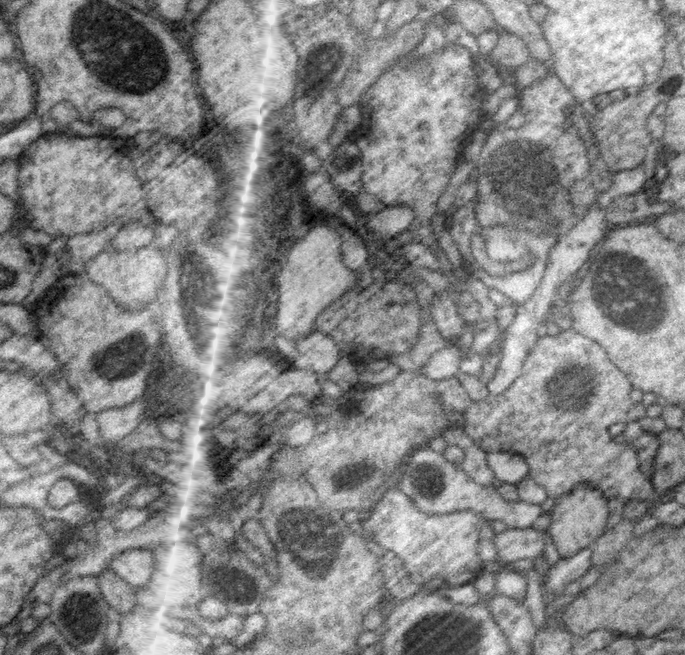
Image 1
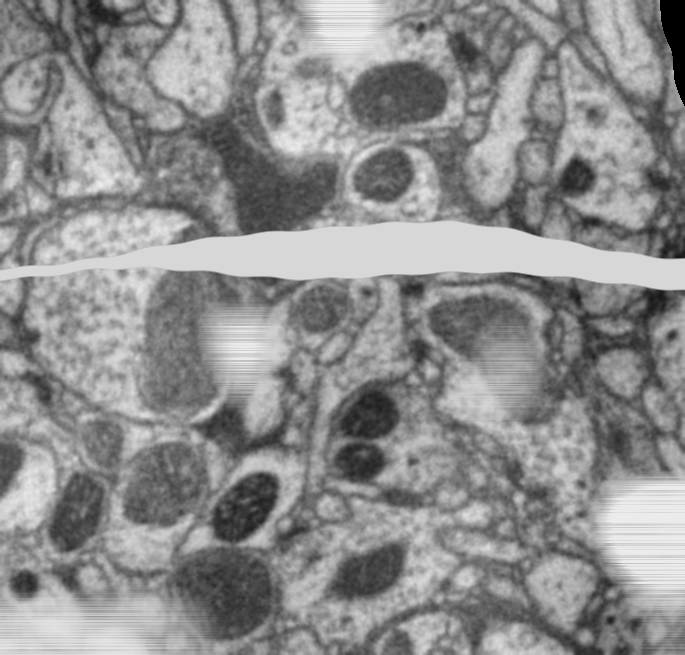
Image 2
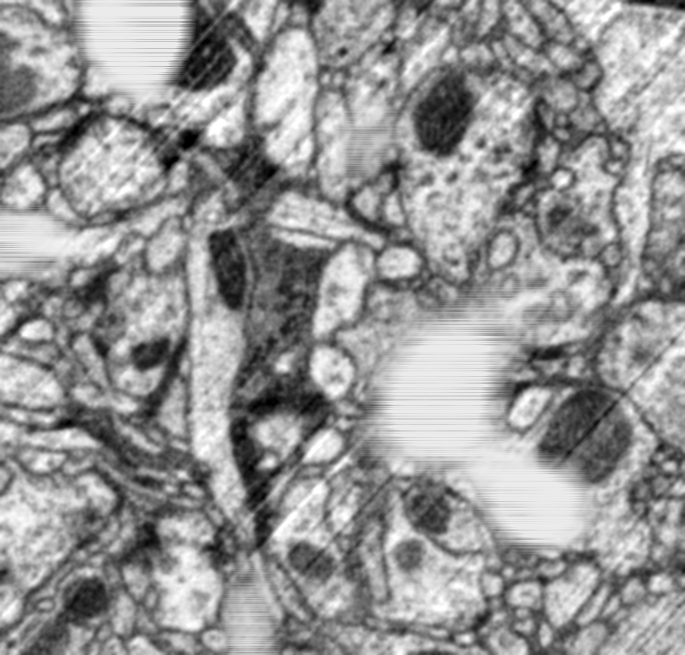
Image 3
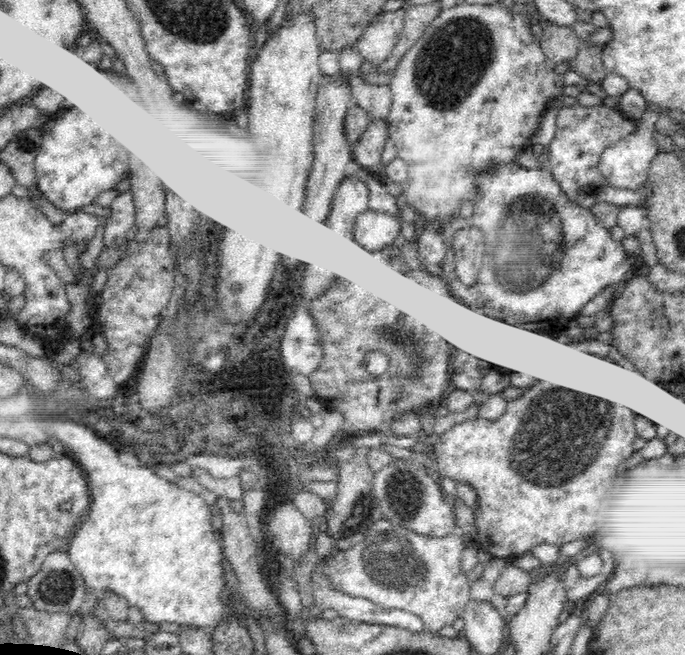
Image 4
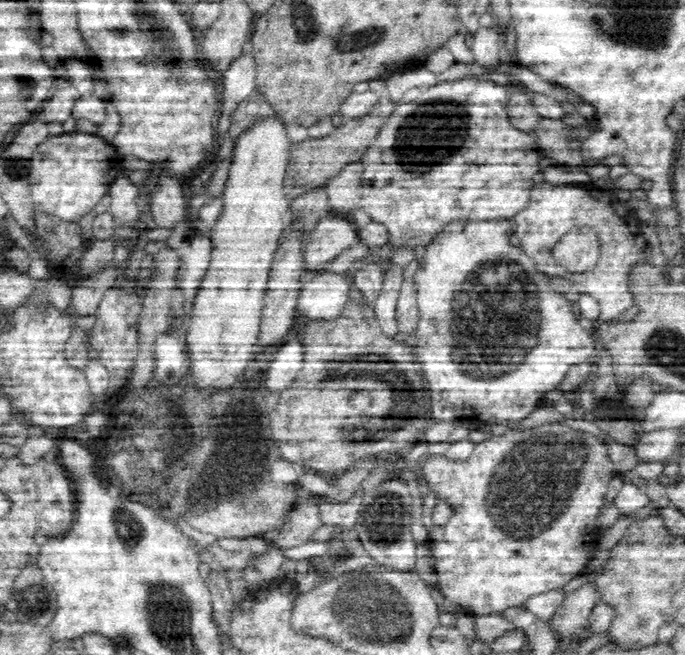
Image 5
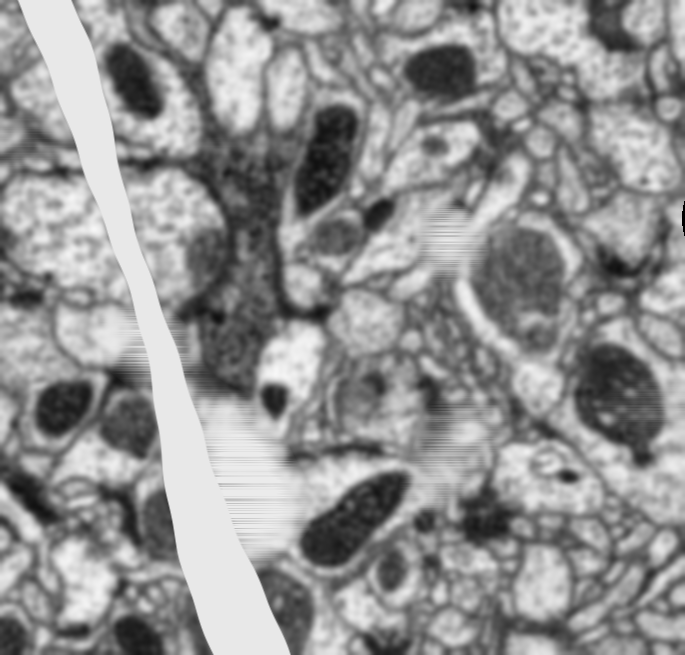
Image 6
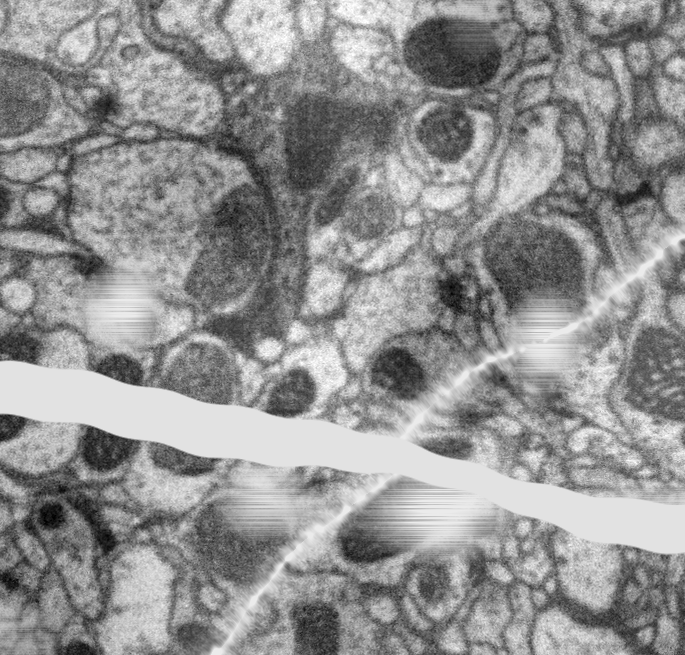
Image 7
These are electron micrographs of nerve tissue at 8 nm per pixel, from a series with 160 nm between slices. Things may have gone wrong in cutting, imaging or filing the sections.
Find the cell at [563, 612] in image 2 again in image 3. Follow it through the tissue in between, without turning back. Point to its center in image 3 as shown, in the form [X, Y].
[564, 597]

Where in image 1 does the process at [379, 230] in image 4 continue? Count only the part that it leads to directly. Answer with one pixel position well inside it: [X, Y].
[392, 221]

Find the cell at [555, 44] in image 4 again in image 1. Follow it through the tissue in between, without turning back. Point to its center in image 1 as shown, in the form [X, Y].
[510, 52]

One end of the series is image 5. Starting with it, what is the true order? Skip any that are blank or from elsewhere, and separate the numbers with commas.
5, 4, 3, 1, 6, 7, 2

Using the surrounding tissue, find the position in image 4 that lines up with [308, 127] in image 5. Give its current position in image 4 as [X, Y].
[332, 55]

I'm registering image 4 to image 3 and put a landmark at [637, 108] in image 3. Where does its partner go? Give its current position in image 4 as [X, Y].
[643, 73]

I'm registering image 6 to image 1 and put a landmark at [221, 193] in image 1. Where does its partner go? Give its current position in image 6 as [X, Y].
[208, 231]

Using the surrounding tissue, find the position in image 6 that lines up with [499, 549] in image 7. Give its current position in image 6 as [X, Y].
[453, 553]

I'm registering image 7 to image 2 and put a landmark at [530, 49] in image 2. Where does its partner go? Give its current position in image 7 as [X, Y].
[594, 21]

